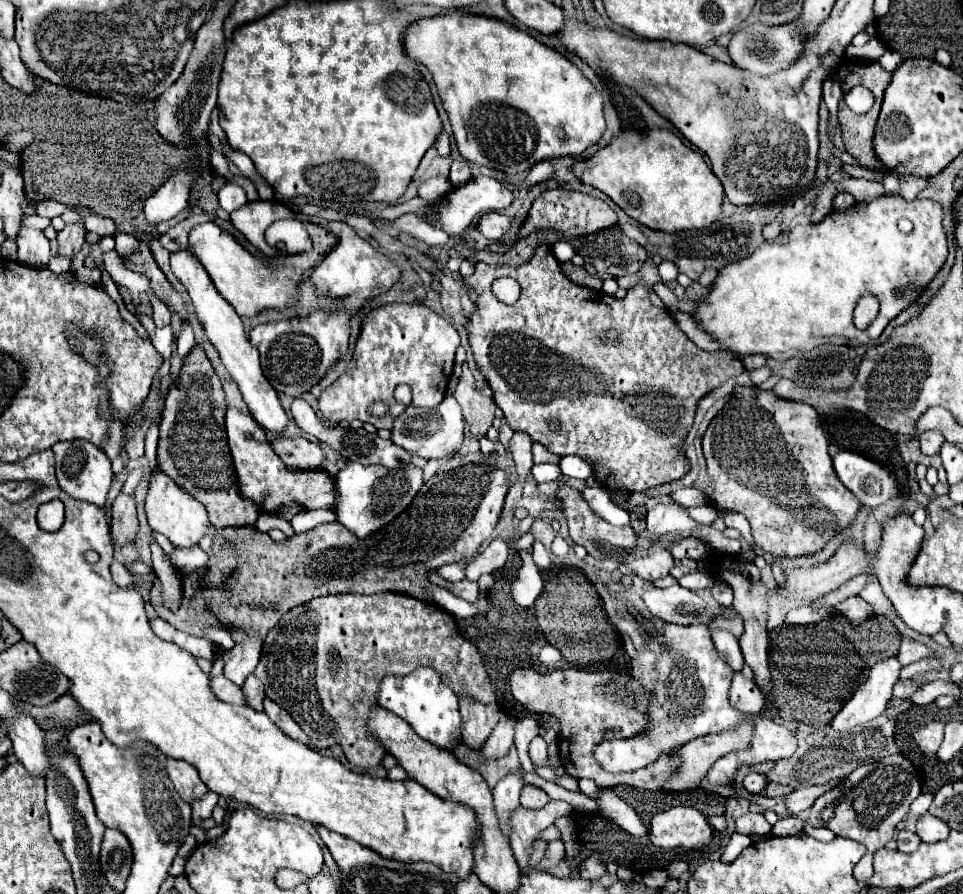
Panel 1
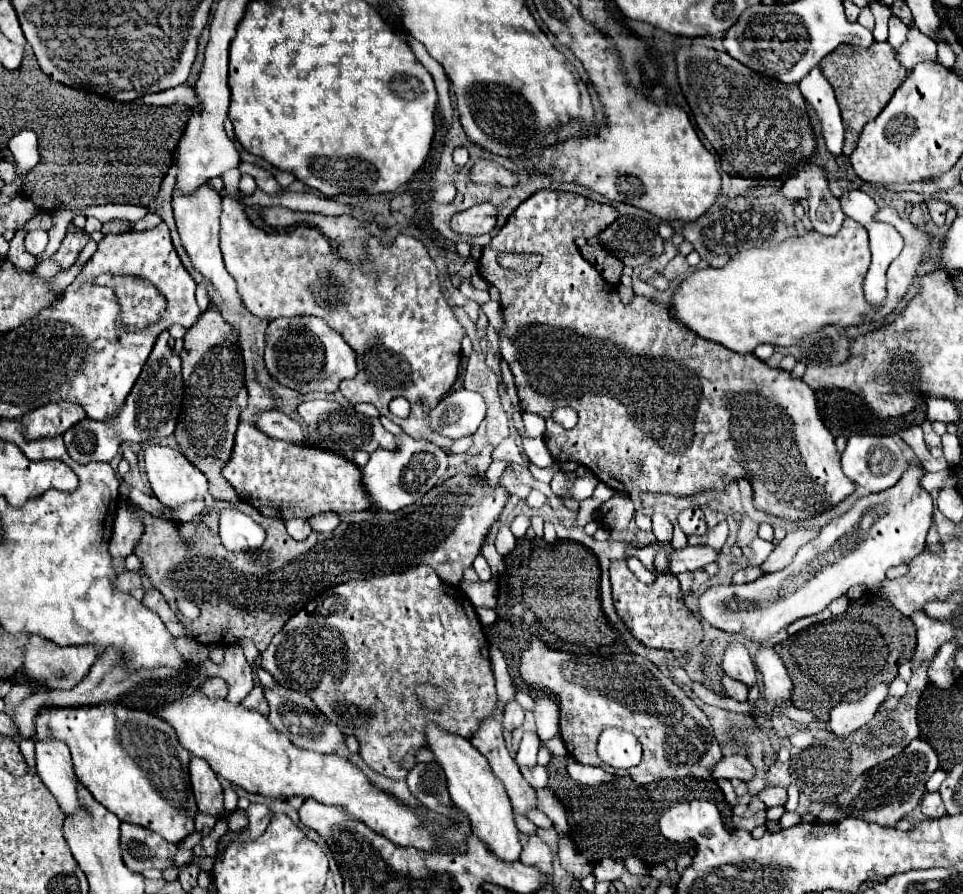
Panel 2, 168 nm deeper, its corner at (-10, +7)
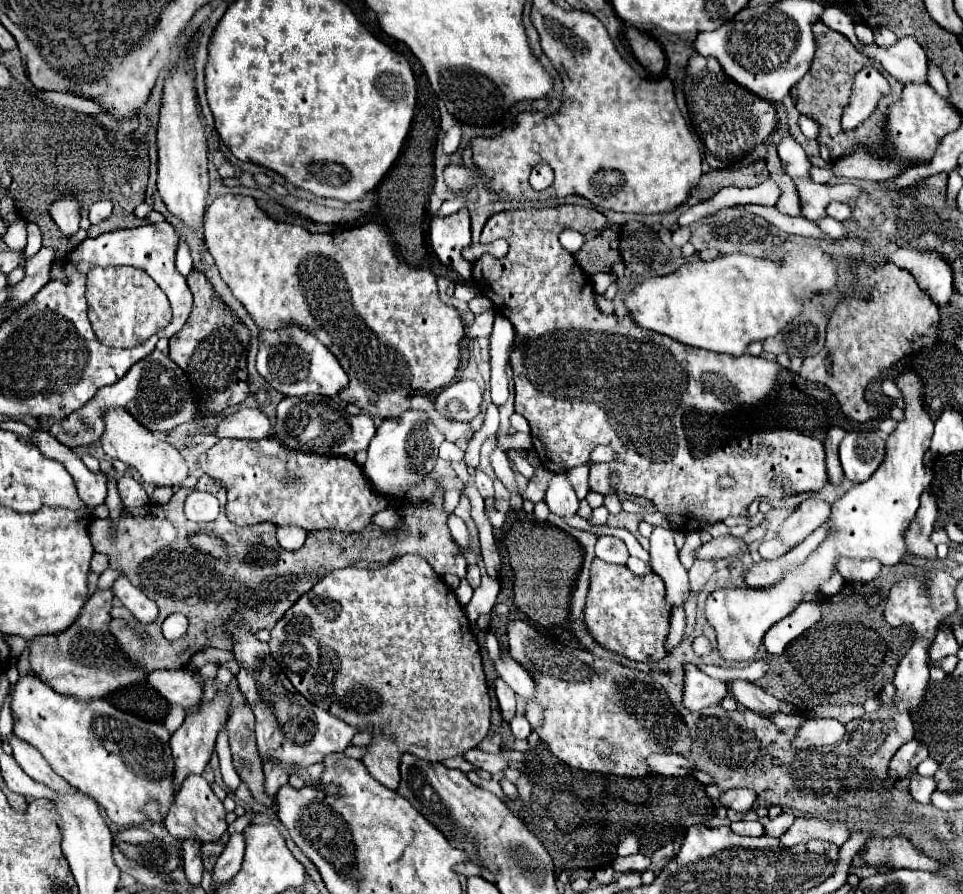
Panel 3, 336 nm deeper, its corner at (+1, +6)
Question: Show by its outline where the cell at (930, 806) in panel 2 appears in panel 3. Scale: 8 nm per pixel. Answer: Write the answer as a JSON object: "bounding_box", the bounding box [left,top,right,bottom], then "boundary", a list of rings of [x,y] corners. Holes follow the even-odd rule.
{"bounding_box":[908,773,936,803],"boundary":[[[914,773],[912,779],[910,779],[910,787],[908,787],[908,789],[910,789],[912,797],[914,797],[918,803],[930,803],[930,795],[934,793],[936,783],[934,783],[932,777],[922,777],[922,775]]]}

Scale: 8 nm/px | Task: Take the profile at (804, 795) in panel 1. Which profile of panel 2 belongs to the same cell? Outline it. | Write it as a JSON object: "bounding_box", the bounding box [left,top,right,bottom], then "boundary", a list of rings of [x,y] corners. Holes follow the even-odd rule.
{"bounding_box":[759,788,787,808],"boundary":[[[765,788],[759,798],[765,802],[767,808],[775,808],[775,806],[783,806],[787,802],[787,790],[785,788]]]}

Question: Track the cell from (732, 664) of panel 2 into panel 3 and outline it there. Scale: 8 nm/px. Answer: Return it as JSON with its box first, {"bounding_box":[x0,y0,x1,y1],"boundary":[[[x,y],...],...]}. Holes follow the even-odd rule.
{"bounding_box":[732,681,780,717],"boundary":[[[732,681],[732,691],[736,701],[740,701],[746,709],[754,711],[756,715],[774,717],[776,713],[780,713],[780,701],[748,681]]]}

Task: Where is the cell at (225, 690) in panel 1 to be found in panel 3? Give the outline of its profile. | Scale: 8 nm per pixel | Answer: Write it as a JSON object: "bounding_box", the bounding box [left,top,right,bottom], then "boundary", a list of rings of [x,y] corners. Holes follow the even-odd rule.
{"bounding_box":[146,669,202,707],"boundary":[[[158,669],[152,671],[146,681],[172,705],[192,707],[198,705],[202,699],[202,687],[192,679],[192,673],[186,669]]]}

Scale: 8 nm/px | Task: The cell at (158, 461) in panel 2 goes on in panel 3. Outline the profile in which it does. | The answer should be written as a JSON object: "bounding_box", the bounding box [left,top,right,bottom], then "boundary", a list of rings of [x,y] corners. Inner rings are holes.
{"bounding_box":[102,407,188,487],"boundary":[[[112,407],[104,415],[104,435],[102,435],[102,449],[110,459],[120,459],[126,465],[134,467],[146,483],[156,487],[162,485],[180,485],[188,477],[188,465],[178,453],[176,447],[156,439],[146,427],[142,427],[124,407]]]}

